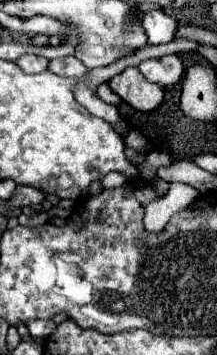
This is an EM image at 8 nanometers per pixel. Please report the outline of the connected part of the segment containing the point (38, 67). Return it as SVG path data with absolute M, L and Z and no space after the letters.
M23 54L23 56L19 56L19 60L17 60L17 66L19 66L23 72L27 72L27 74L43 72L43 70L47 68L47 64L49 64L47 58L39 58L39 56L35 56L35 54Z

